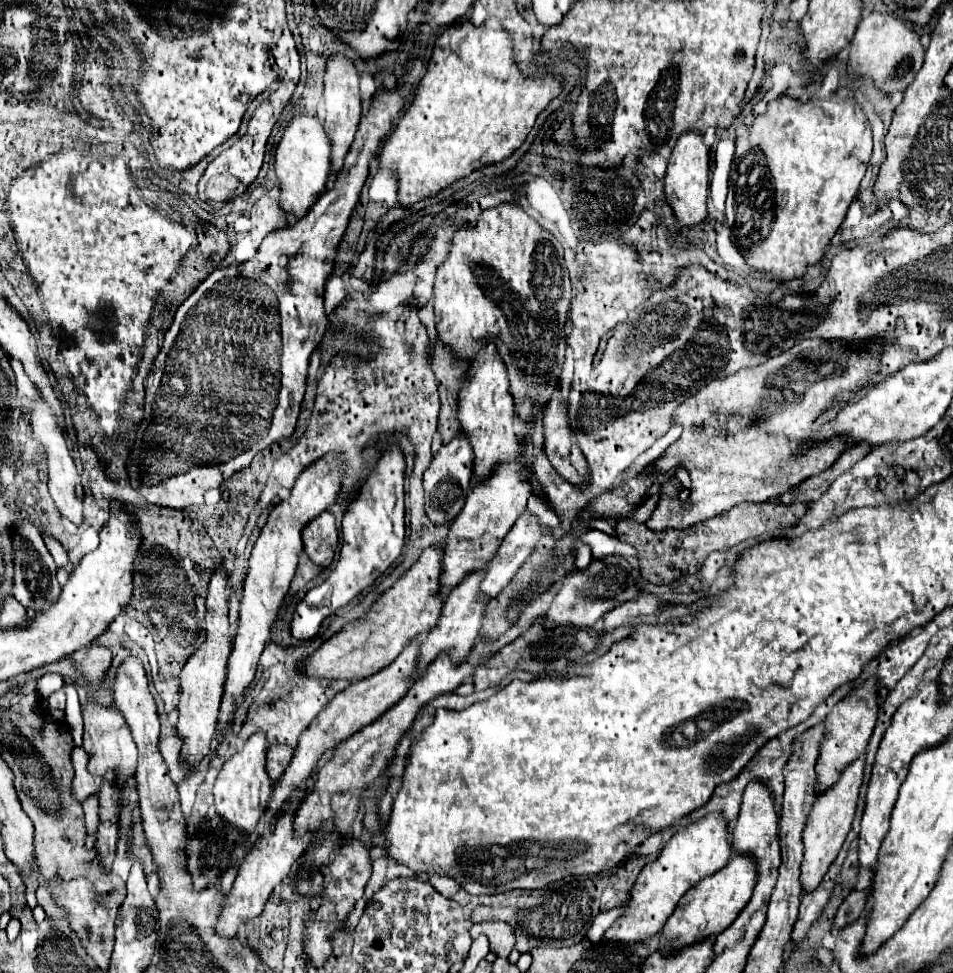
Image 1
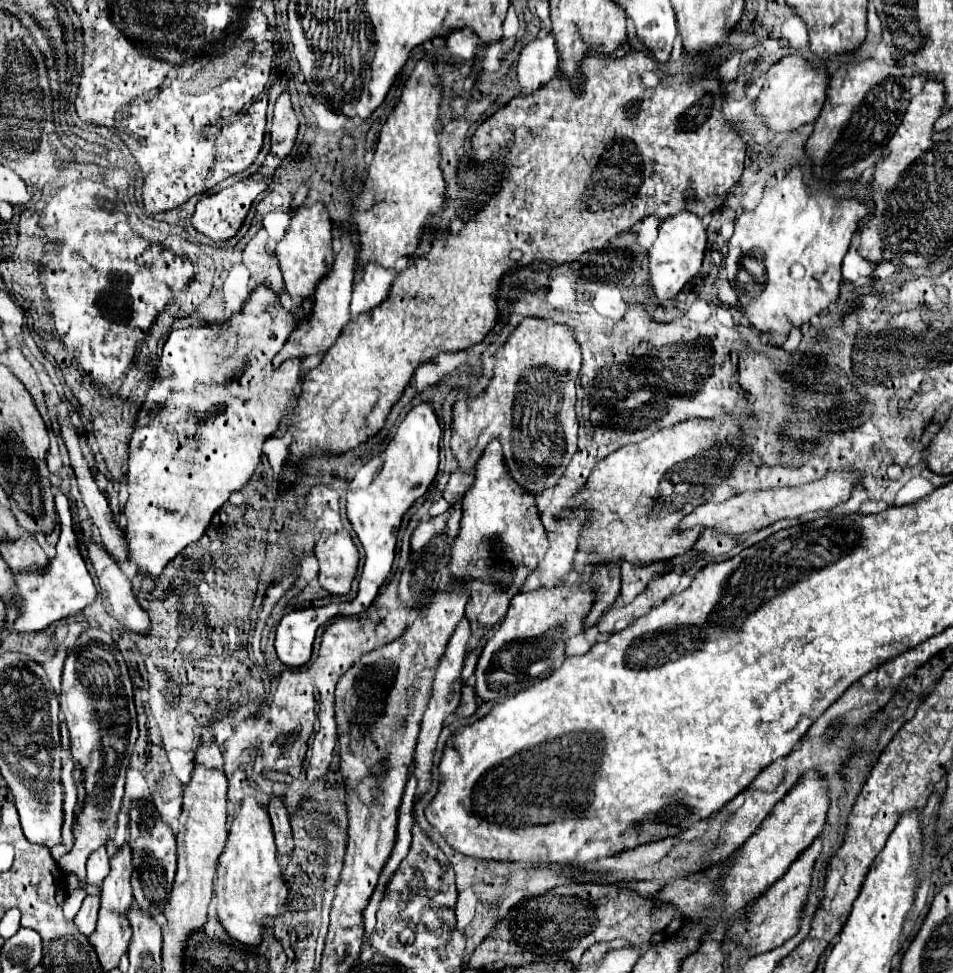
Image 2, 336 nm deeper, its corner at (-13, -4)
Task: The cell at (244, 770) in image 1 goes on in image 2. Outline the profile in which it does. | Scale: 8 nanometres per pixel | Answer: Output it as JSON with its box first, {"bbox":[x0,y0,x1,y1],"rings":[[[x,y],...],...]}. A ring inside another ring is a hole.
{"bbox":[215,796,289,946],"rings":[[[247,796],[231,822],[225,850],[219,856],[215,884],[217,918],[225,926],[227,934],[231,934],[231,938],[247,946],[259,946],[263,928],[269,928],[269,922],[285,912],[289,896],[289,888],[277,864],[277,850],[269,814],[255,802],[253,796]]]}

